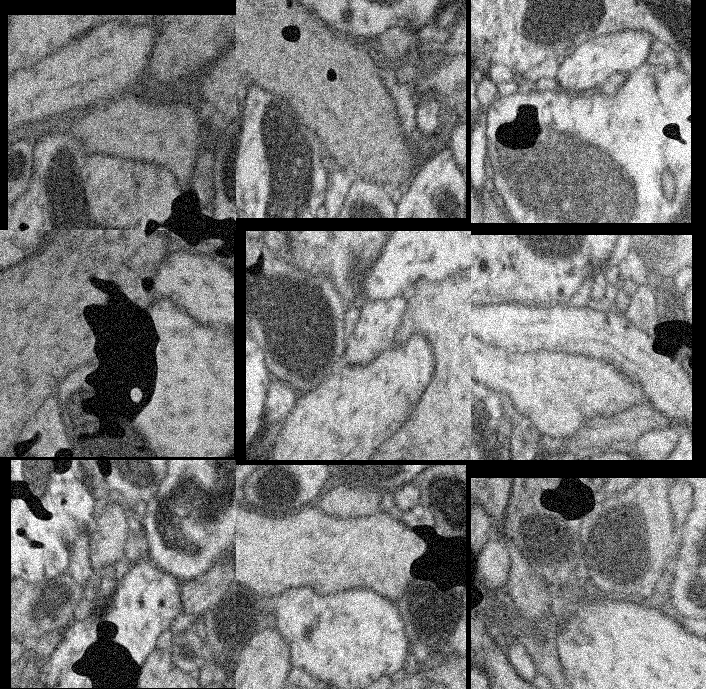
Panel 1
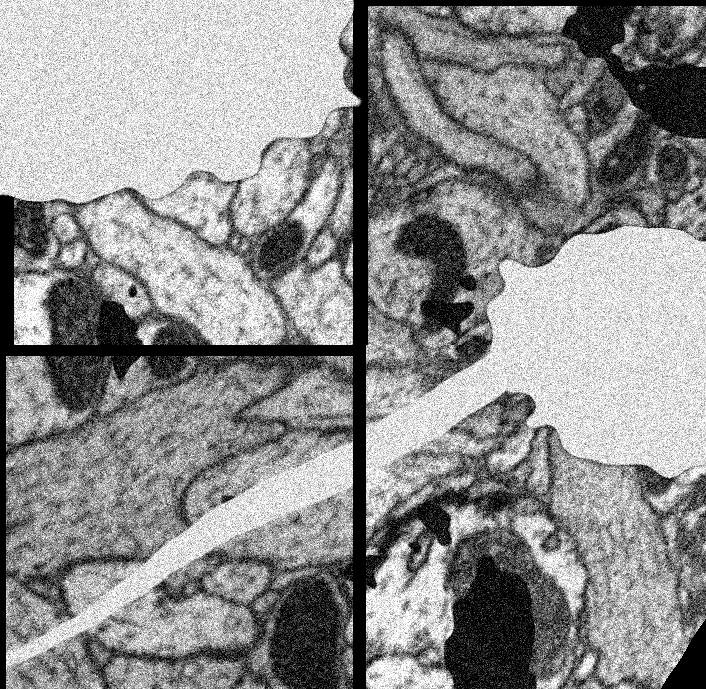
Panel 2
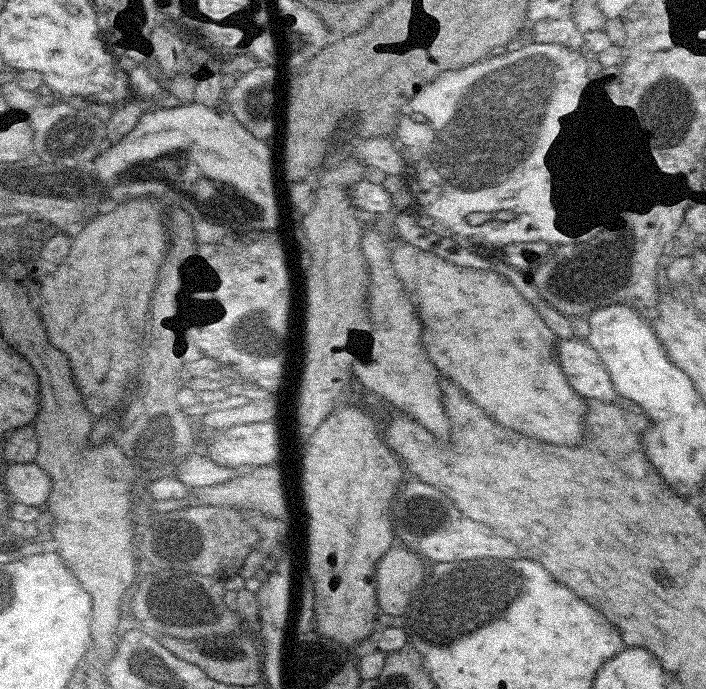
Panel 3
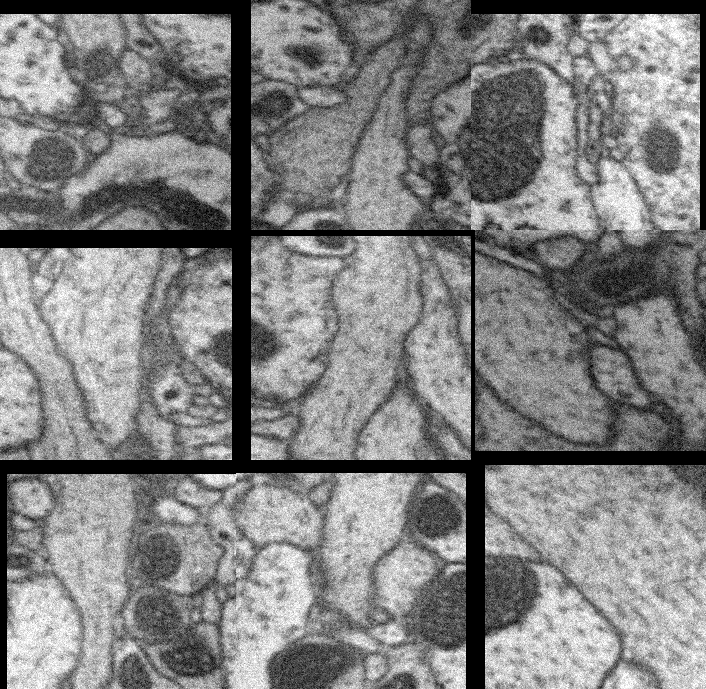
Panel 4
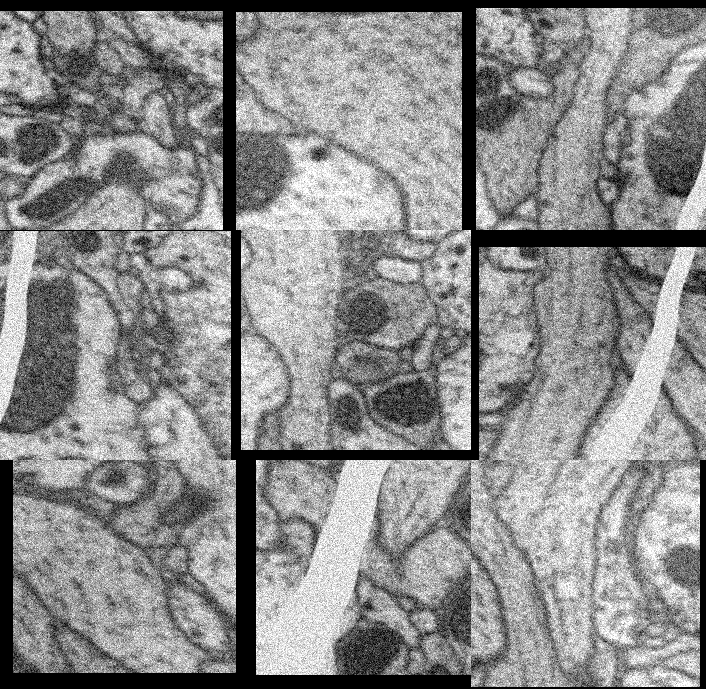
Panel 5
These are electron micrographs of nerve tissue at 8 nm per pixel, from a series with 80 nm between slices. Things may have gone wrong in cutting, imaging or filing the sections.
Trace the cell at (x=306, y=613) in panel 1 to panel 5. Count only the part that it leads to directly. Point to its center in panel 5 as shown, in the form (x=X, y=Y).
(x=262, y=605)

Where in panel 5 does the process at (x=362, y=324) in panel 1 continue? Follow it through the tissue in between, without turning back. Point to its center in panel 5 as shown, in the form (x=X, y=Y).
(x=195, y=615)

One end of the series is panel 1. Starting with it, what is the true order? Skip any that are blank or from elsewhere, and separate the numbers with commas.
1, 2, 3, 4, 5

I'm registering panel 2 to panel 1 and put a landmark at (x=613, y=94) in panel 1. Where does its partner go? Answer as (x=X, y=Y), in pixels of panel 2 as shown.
(x=428, y=647)

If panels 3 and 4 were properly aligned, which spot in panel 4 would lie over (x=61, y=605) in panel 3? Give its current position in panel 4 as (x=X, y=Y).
(x=58, y=621)

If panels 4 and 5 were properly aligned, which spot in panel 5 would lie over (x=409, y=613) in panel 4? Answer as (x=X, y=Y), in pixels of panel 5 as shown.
(x=443, y=605)

